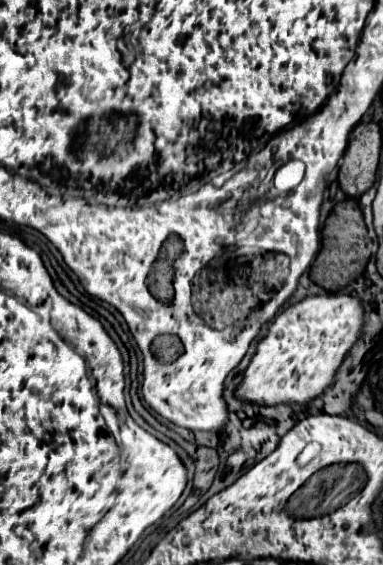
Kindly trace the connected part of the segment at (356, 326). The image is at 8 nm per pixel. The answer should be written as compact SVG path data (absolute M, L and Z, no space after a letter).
M320 293L304 297L274 317L266 335L258 341L244 377L236 387L236 399L252 405L312 405L336 381L338 367L362 337L362 301L348 293Z

